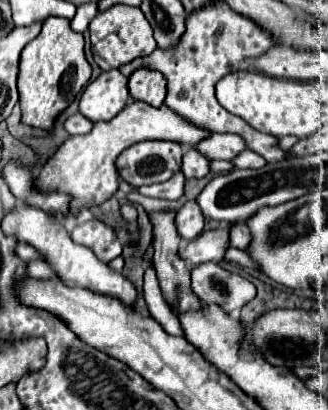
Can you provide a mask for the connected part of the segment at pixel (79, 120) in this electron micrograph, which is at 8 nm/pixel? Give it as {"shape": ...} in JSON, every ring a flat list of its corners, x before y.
{"shape":[[75,114,65,122,65,128,71,136,75,136,75,134,87,134,93,128,93,124,83,114]]}

